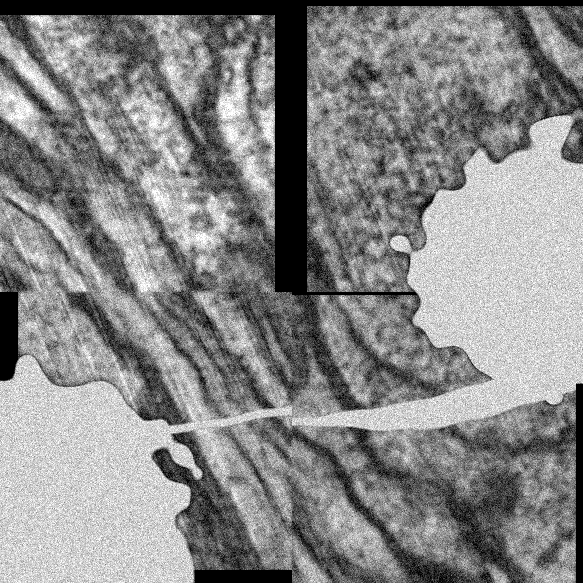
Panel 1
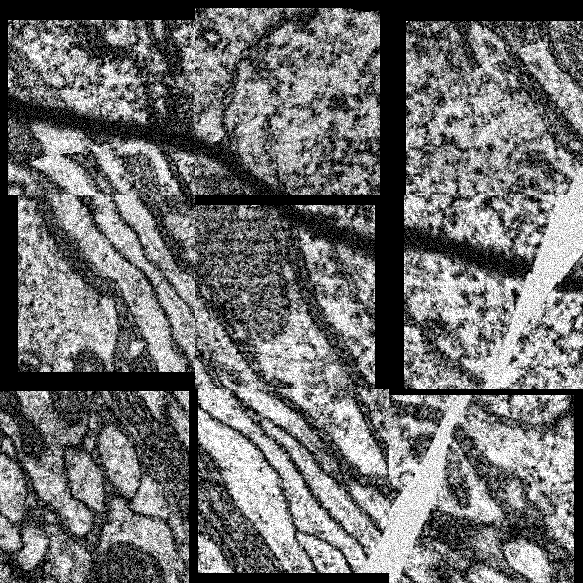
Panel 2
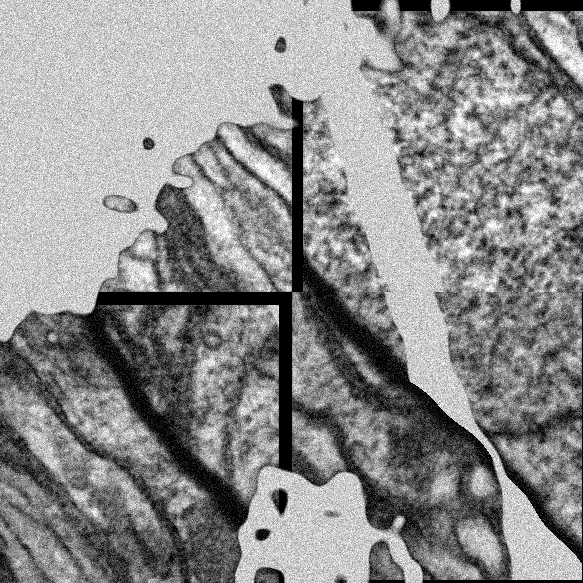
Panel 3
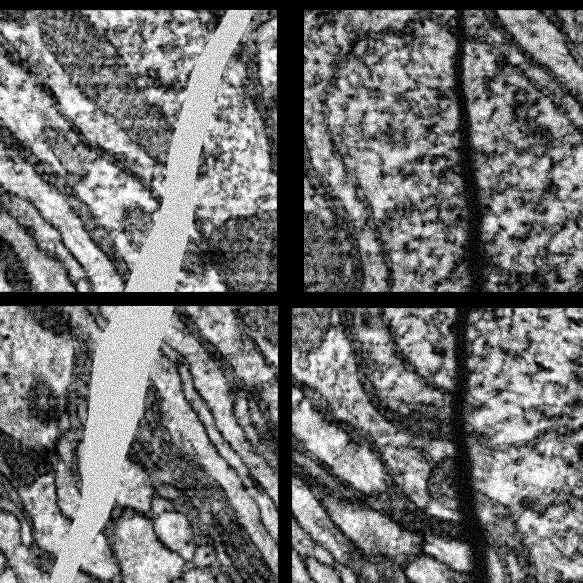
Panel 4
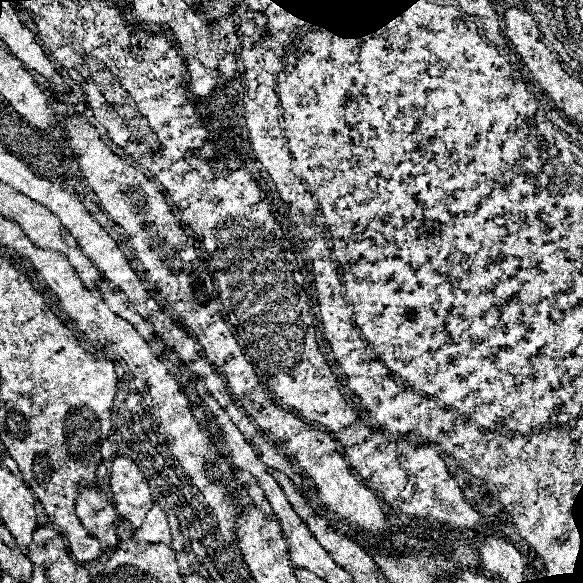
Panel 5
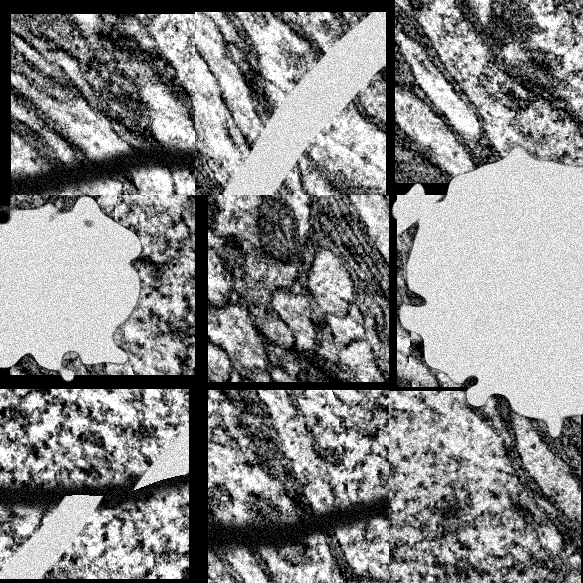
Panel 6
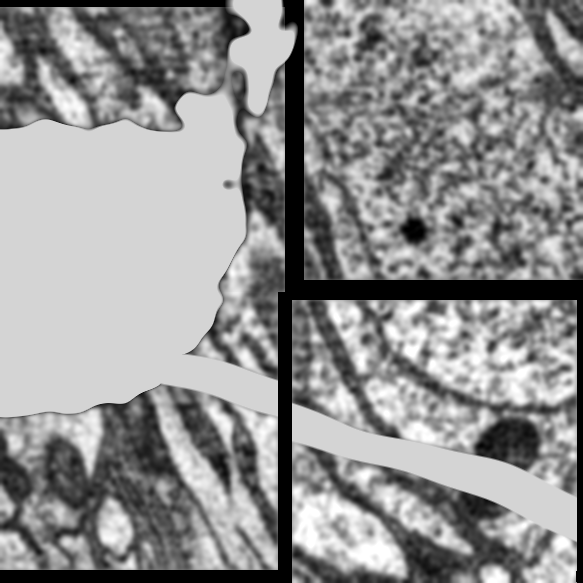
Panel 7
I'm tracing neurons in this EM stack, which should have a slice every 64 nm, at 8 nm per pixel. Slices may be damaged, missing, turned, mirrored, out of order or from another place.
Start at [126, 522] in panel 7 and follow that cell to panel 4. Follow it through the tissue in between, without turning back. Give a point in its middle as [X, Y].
[133, 490]

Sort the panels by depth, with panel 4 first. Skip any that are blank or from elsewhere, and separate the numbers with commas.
4, 3, 2, 5, 1, 6, 7

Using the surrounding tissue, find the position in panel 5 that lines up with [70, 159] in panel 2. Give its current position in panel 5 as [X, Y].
[63, 187]

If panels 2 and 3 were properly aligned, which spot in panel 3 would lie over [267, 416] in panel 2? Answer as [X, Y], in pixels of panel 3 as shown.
[252, 170]

